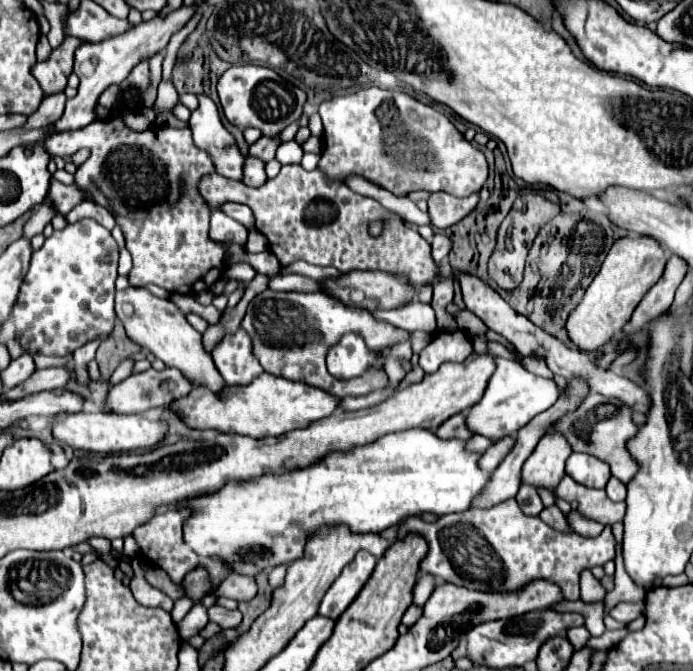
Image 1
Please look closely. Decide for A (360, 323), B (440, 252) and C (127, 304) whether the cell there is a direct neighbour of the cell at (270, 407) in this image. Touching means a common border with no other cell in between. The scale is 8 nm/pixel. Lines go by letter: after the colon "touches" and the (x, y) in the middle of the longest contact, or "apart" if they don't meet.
A: touches (305, 383)
B: apart
C: touches (211, 390)

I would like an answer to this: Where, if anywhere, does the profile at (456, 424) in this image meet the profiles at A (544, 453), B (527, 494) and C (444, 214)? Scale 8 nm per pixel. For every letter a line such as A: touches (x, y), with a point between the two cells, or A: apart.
A: apart
B: apart
C: apart

